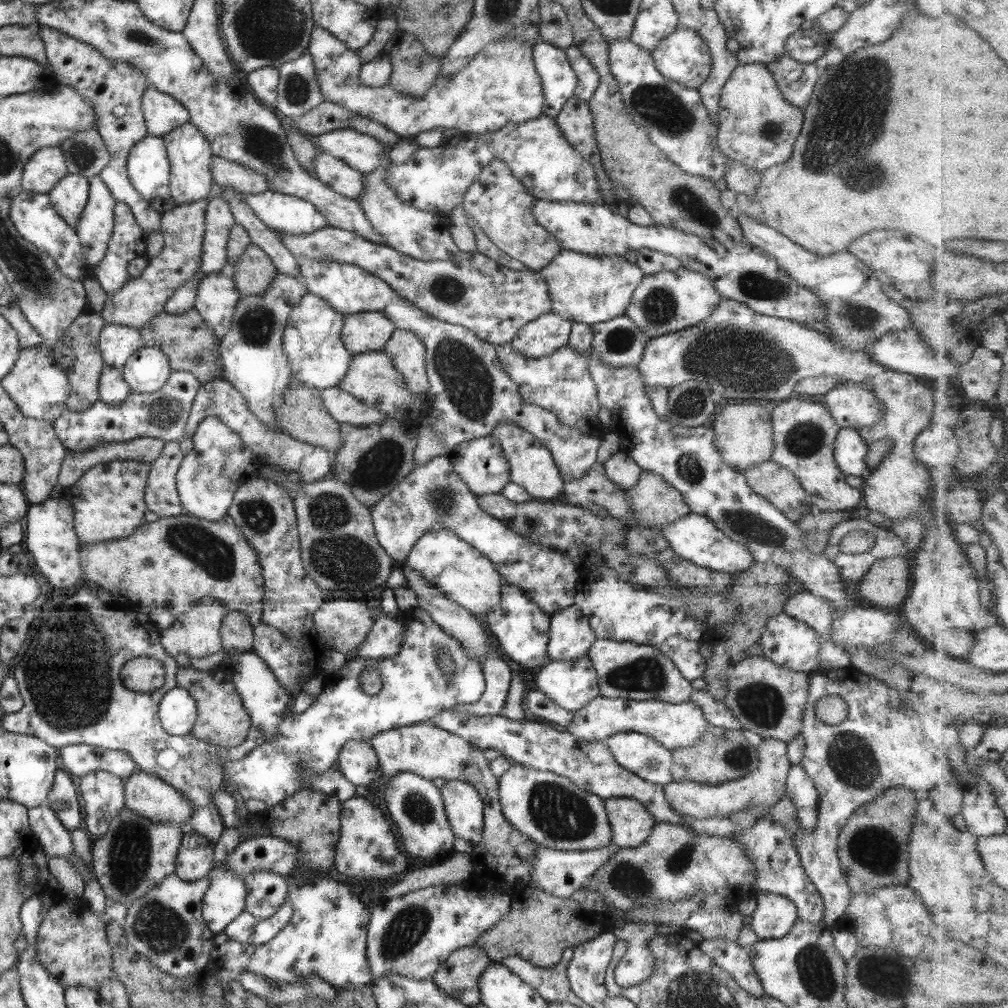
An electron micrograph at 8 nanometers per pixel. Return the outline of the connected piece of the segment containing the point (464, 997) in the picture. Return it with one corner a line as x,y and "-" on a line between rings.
475,945
459,948
440,965
433,976
433,983
452,999
466,1006
481,1002
478,988
480,975
492,963
487,952

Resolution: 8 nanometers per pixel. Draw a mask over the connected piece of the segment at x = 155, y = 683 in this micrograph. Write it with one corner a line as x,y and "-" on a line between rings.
136,657
122,667
120,680
128,689
152,693
163,686
162,666
155,658

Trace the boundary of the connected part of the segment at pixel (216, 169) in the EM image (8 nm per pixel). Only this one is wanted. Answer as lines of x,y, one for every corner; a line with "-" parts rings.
222,157
211,158
210,170
213,182
218,186
235,189
238,193
258,194
268,189
268,181
262,174

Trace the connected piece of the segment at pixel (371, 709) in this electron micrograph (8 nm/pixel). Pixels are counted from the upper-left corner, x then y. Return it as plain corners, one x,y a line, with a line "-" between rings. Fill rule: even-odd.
418,607
409,610
404,612
404,615
407,623
403,630
401,649
398,654
379,659
361,660
359,658
350,658
340,670
324,676
323,689
315,699
315,703
300,714
289,713
277,728
277,734
273,736
272,740
249,750
247,755
243,756
243,759
227,760
221,764
224,774
223,781
228,781
236,787
240,799
245,801
250,799
260,800
260,802
266,804
267,809
272,808
272,806
280,804
284,799
290,798
302,789
302,784
306,780
304,776
312,776
312,773
318,774
327,771
327,768
336,767
341,748
347,742
371,740
372,737
381,732
430,721
431,718
436,717
444,709
451,709
457,704
473,705
482,698
487,687
481,669
482,666
469,657
467,650
460,644
460,641
444,632
423,608
-
440,653
450,653
456,663
453,680
447,680
445,674
439,669
437,656
-
371,665
378,668
383,687
378,694
366,696
356,678
360,675
362,667
370,668

